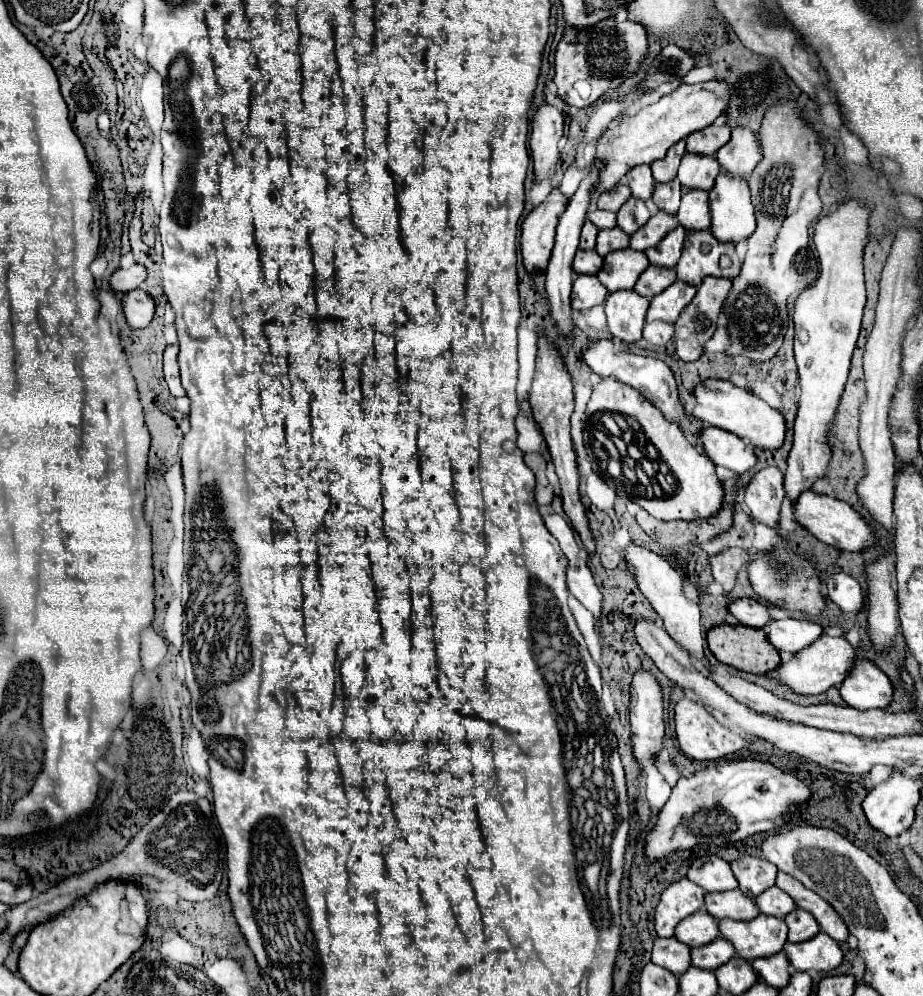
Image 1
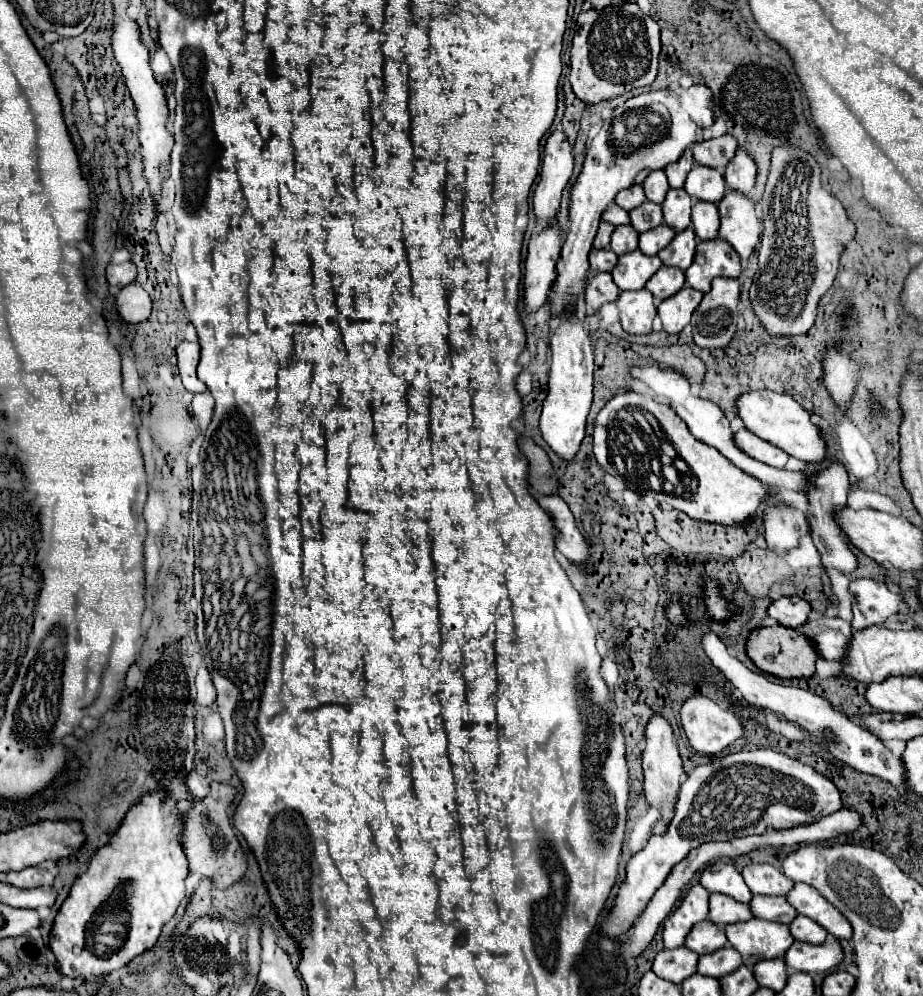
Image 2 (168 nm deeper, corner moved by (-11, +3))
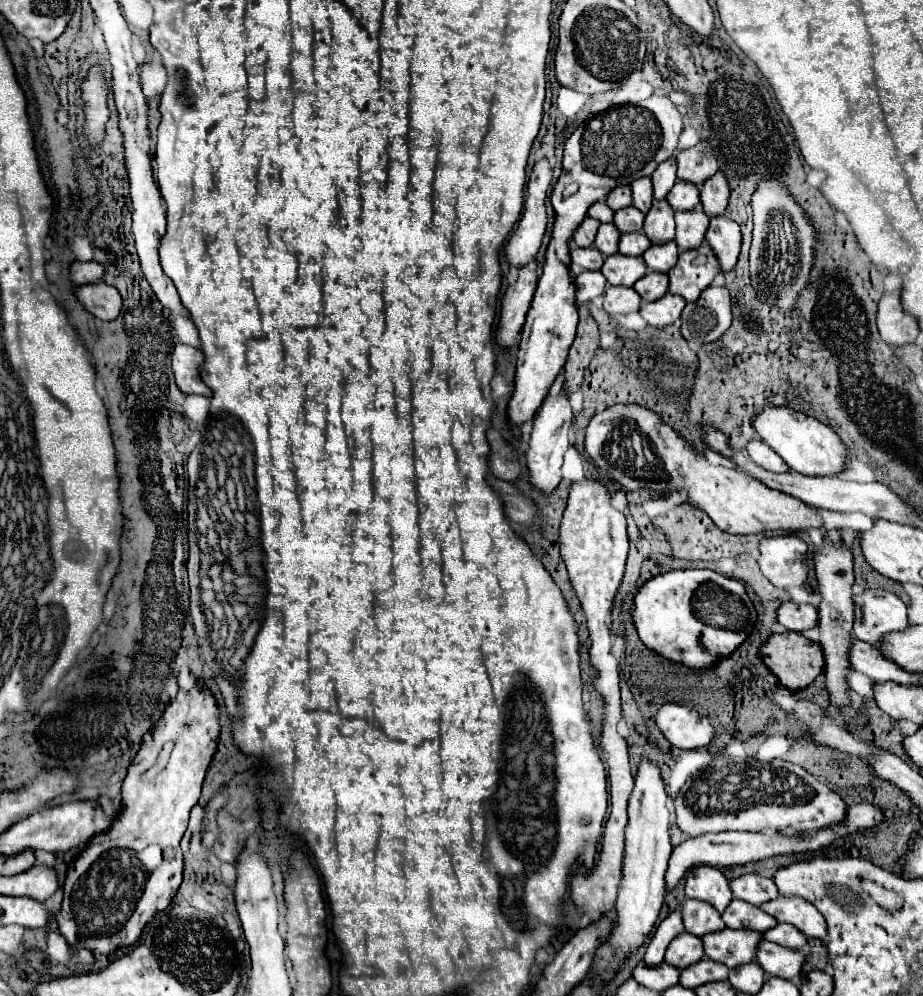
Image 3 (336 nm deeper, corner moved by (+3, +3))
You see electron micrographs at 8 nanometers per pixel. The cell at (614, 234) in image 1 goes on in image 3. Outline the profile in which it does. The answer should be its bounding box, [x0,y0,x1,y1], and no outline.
[595,223,621,257]

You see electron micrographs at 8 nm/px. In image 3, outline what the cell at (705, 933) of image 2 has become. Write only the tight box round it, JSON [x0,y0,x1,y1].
[665,933,703,969]

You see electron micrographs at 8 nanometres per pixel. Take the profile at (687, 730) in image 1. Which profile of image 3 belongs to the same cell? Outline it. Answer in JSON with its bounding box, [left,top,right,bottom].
[655,703,715,749]

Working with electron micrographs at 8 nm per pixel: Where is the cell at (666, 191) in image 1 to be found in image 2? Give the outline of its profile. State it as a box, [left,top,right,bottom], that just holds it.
[663,189,691,231]

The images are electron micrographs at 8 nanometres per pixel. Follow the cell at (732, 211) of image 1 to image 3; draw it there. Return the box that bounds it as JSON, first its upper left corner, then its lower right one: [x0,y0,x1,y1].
[705,217,741,271]

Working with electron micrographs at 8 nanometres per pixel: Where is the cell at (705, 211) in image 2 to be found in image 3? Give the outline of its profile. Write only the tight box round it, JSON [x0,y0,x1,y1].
[675,209,709,251]

